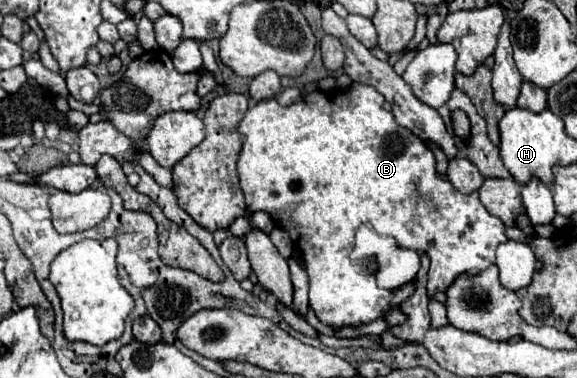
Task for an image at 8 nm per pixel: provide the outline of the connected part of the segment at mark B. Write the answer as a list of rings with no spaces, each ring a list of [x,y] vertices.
[[[352,83],[348,89],[338,89],[338,91],[314,91],[314,93],[308,93],[304,95],[298,103],[290,105],[290,107],[282,107],[276,99],[264,99],[264,101],[258,101],[254,107],[248,109],[248,113],[244,115],[244,119],[240,121],[240,127],[238,127],[238,133],[244,137],[244,143],[242,143],[242,149],[240,149],[240,157],[238,157],[238,175],[240,175],[240,187],[244,191],[244,197],[246,197],[246,207],[248,211],[266,211],[274,223],[282,229],[288,231],[296,251],[300,253],[300,257],[304,259],[306,263],[306,273],[308,273],[308,279],[310,279],[310,307],[314,309],[316,317],[326,323],[326,325],[332,325],[332,327],[346,327],[346,325],[364,325],[364,323],[370,323],[374,319],[378,319],[380,315],[386,313],[386,321],[388,325],[400,325],[404,323],[404,315],[400,313],[400,309],[394,309],[394,311],[388,311],[388,303],[394,295],[394,291],[386,291],[386,289],[378,289],[376,285],[376,279],[374,275],[368,275],[366,271],[366,263],[354,263],[348,259],[350,255],[350,249],[354,245],[354,235],[356,235],[356,229],[366,223],[370,227],[374,227],[376,233],[380,235],[390,235],[398,241],[400,247],[406,247],[406,249],[414,249],[418,253],[426,251],[430,255],[430,271],[428,271],[428,297],[432,297],[436,291],[446,291],[452,281],[462,275],[462,273],[480,273],[482,269],[486,269],[490,263],[494,263],[494,251],[500,243],[508,241],[508,237],[504,235],[504,223],[490,215],[484,205],[480,203],[478,199],[478,193],[470,193],[470,195],[462,195],[458,193],[452,183],[448,181],[448,177],[442,177],[436,173],[436,159],[434,159],[434,153],[426,147],[424,141],[420,141],[412,131],[400,127],[396,121],[394,121],[394,115],[390,111],[384,109],[384,95],[380,95],[376,89],[372,89],[370,85],[360,85],[360,83]]]

